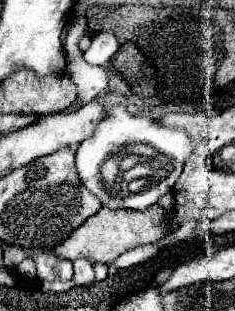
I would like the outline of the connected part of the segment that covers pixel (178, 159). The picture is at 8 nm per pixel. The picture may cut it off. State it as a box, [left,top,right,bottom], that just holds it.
[75,104,193,210]

